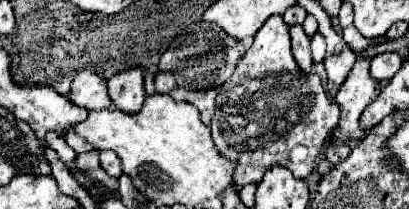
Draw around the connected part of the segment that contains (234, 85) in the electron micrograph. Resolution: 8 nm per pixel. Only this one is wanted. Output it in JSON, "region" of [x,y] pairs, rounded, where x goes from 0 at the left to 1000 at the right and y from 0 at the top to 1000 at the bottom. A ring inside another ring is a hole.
{"region":[[[665,77],[631,144],[621,211],[577,306],[577,344],[567,354],[567,373],[538,421],[513,612],[523,689],[533,718],[543,718],[543,746],[582,775],[572,823],[577,880],[601,890],[601,880],[636,880],[645,823],[675,785],[704,804],[724,852],[748,861],[768,823],[768,766],[782,708],[797,689],[802,641],[822,612],[826,555],[831,517],[817,478],[797,459],[782,373],[773,354],[743,354],[729,325],[729,306],[719,306],[709,249],[709,163],[699,144],[699,115],[685,77]]]}

